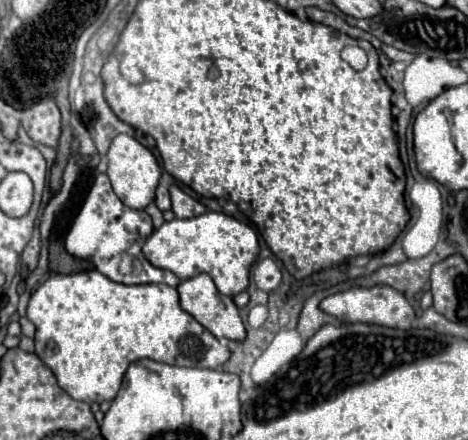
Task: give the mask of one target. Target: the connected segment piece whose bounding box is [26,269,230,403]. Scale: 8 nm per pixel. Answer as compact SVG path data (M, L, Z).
M70 273L48 277L30 297L26 317L36 325L36 355L48 365L58 385L76 401L102 403L112 401L120 389L122 377L132 361L152 359L180 367L216 369L230 357L228 347L204 329L192 315L180 309L178 291L170 285L122 285L114 283L102 273Z

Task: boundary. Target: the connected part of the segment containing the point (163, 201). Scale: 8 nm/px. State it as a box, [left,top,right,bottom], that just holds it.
[154,185,170,211]

